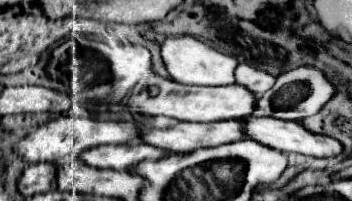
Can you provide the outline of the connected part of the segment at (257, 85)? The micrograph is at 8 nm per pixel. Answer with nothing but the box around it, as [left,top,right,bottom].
[236,64,276,96]

